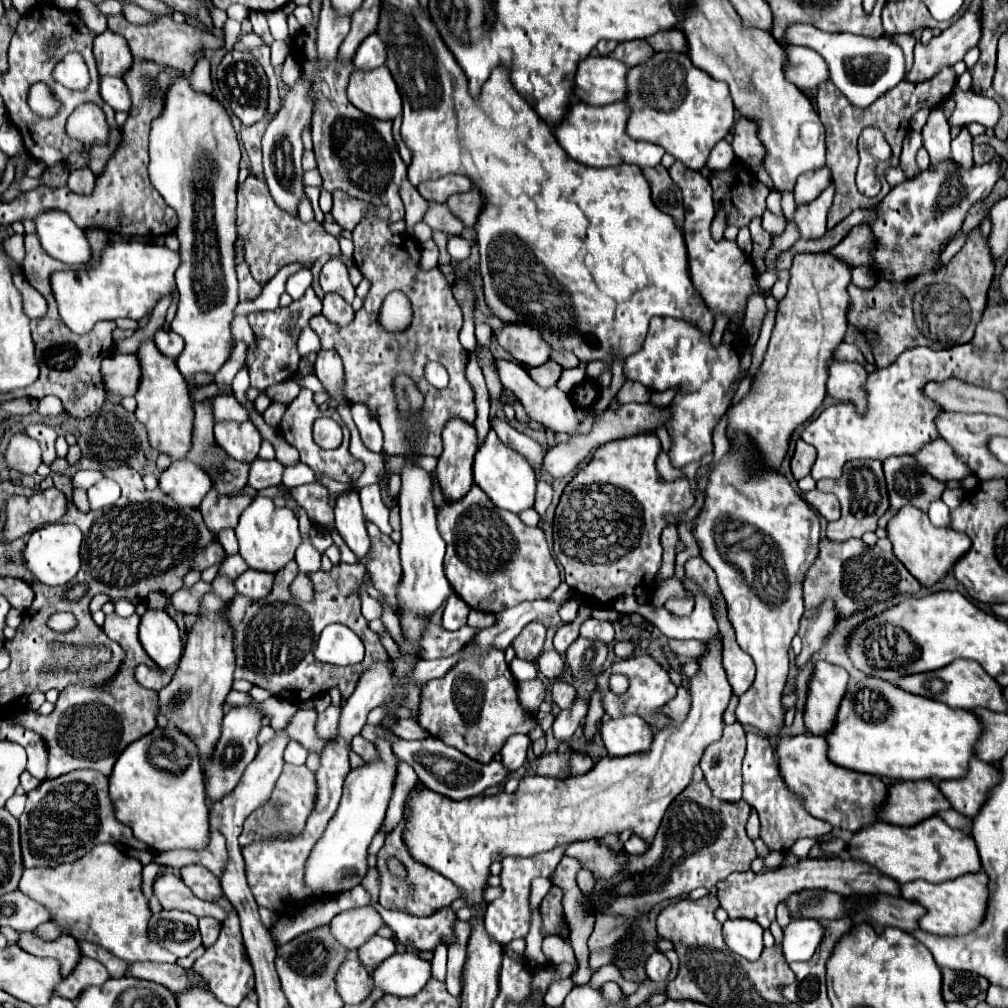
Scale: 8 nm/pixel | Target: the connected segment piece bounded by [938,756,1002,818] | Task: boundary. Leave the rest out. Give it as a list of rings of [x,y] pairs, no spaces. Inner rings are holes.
[[[980,758],[970,760],[968,776],[962,780],[944,780],[940,782],[942,794],[950,800],[952,808],[960,814],[974,818],[982,804],[988,800],[990,790],[1002,780],[1002,774],[992,764],[982,762]]]

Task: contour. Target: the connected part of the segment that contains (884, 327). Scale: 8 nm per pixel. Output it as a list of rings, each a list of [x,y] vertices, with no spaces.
[[[916,276],[916,278],[908,280],[908,282],[896,282],[896,284],[890,284],[890,282],[886,282],[882,278],[876,284],[876,288],[872,288],[872,290],[860,290],[854,284],[848,288],[850,298],[852,298],[848,320],[858,330],[876,332],[878,340],[872,344],[872,354],[874,354],[874,360],[876,360],[878,368],[890,366],[904,350],[914,348],[914,346],[928,346],[932,350],[942,350],[942,344],[932,342],[926,336],[922,336],[922,332],[918,330],[918,326],[914,322],[912,302],[914,302],[914,294],[920,288],[924,288],[924,278],[926,276]]]

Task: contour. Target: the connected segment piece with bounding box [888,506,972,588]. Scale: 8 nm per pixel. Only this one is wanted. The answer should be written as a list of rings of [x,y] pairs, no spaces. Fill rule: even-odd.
[[[904,506],[894,520],[888,524],[888,538],[894,544],[894,556],[914,574],[914,578],[922,586],[934,586],[936,582],[944,580],[952,566],[970,550],[972,542],[966,534],[956,532],[952,528],[936,528],[932,526],[928,514],[914,510],[914,506]]]

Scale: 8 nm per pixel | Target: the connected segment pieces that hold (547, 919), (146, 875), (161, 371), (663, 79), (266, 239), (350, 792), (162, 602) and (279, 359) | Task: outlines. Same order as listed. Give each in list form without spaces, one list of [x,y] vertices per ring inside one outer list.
[[[552,886],[550,892],[542,900],[542,934],[544,936],[558,934],[564,930],[562,926],[564,910],[562,910],[560,900],[562,900],[562,890],[558,886]]]
[[[150,862],[150,864],[144,868],[144,872],[142,872],[146,898],[152,896],[152,884],[154,884],[154,880],[156,880],[156,874],[158,874],[158,872],[160,872],[160,864],[158,864],[158,862]]]
[[[146,340],[136,350],[142,366],[142,382],[136,392],[136,418],[146,426],[150,446],[162,454],[168,454],[172,460],[186,458],[192,448],[194,432],[194,410],[188,394],[188,382],[176,368],[176,362],[160,354],[152,340]]]
[[[654,54],[648,62],[628,72],[628,86],[630,94],[626,100],[632,106],[632,116],[626,130],[630,138],[666,148],[690,170],[700,172],[706,166],[710,150],[734,124],[734,104],[728,86],[692,66],[688,54]]]
[[[248,176],[242,184],[236,188],[238,196],[238,208],[236,208],[236,230],[238,238],[246,238],[244,242],[244,260],[250,266],[250,272],[256,282],[266,284],[282,266],[288,264],[306,264],[312,266],[320,256],[340,256],[338,238],[328,234],[322,224],[308,222],[304,224],[300,218],[290,218],[284,210],[278,210],[274,206],[274,200],[270,198],[266,190],[266,182],[256,176]]]
[[[378,740],[376,748],[382,756],[380,762],[364,764],[362,768],[352,770],[346,776],[344,782],[344,794],[340,800],[340,806],[332,820],[328,822],[322,838],[314,844],[308,860],[306,860],[306,872],[304,872],[304,884],[320,894],[342,894],[346,890],[352,890],[362,882],[362,878],[368,872],[368,846],[374,838],[374,834],[380,830],[384,822],[384,814],[390,802],[390,794],[394,788],[398,758],[390,748],[388,740]]]
[[[150,592],[146,596],[146,606],[148,608],[156,608],[156,610],[164,610],[168,604],[168,598],[162,592]]]
[[[312,288],[306,290],[306,294],[300,300],[294,300],[288,308],[278,308],[274,312],[260,312],[260,314],[248,314],[248,322],[258,338],[258,350],[248,358],[248,372],[250,372],[250,386],[258,390],[266,390],[272,384],[284,382],[298,372],[300,354],[296,350],[296,338],[304,326],[308,326],[310,318],[320,314],[322,302],[314,294]]]

